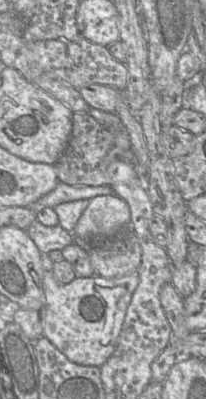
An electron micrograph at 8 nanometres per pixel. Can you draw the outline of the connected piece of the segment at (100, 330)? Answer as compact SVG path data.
M41 253L43 272L44 305L40 309L43 336L47 338L66 358L78 365L101 367L112 355L122 329L127 307L133 292L139 284L138 272L120 277L100 276L76 277L66 285L59 284L54 277L53 262L47 253Z

